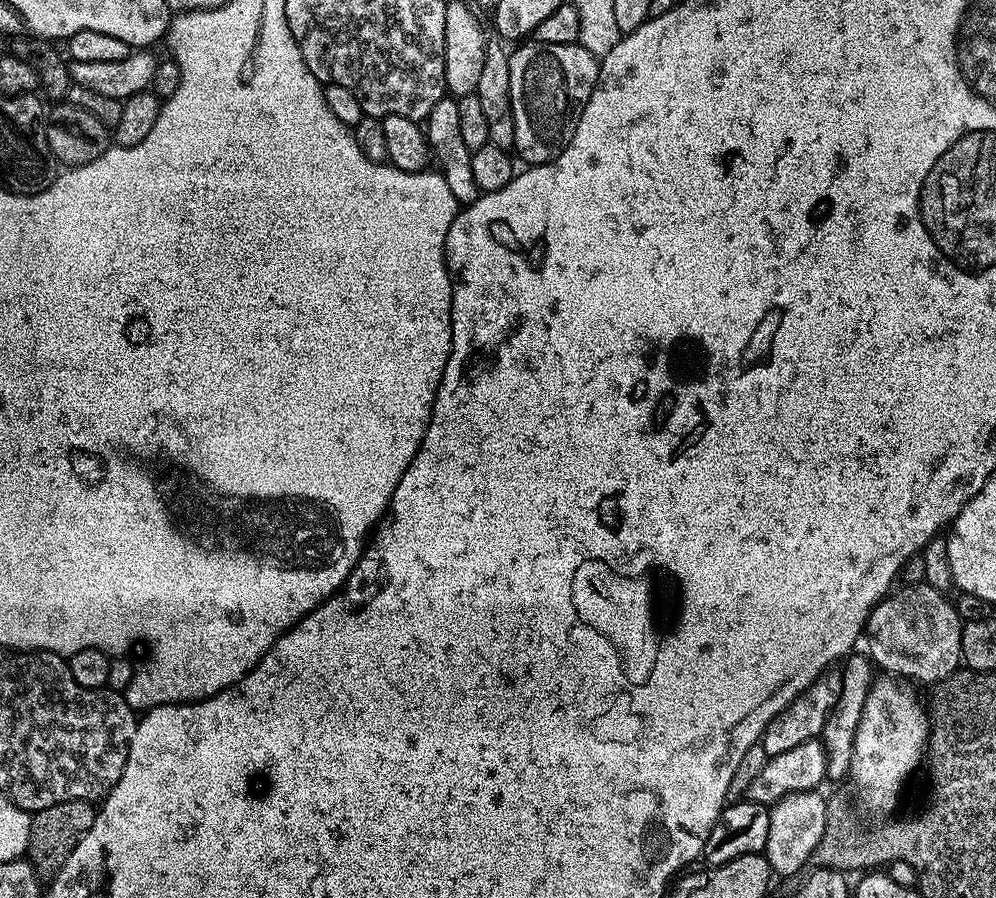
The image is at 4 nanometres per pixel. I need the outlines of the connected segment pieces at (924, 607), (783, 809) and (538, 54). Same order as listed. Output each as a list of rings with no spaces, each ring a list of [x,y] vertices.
[[[918,582],[909,588],[899,588],[875,604],[868,615],[867,655],[877,669],[885,668],[888,671],[885,673],[893,677],[909,676],[927,686],[935,685],[936,681],[944,680],[961,667],[964,624],[956,613],[955,603],[947,600],[948,596],[934,585]]]
[[[816,790],[810,792],[791,792],[782,797],[778,803],[771,805],[770,834],[766,838],[766,846],[764,847],[763,855],[768,857],[768,865],[772,867],[773,873],[775,873],[777,877],[792,876],[795,872],[800,871],[800,873],[803,873],[806,865],[811,861],[814,850],[818,846],[818,842],[822,838],[822,834],[826,830],[830,819],[828,804],[819,796],[820,794],[821,793]]]
[[[524,42],[517,48],[520,49],[508,58],[516,139],[514,152],[525,160],[525,165],[549,164],[568,145],[570,138],[574,138],[582,110],[596,89],[600,66],[597,57],[579,42],[566,46]]]

